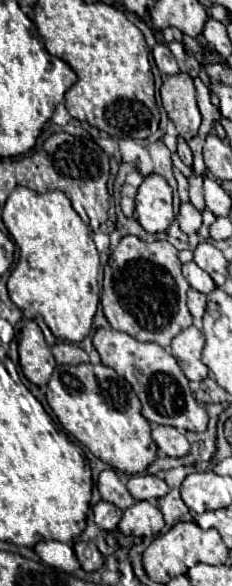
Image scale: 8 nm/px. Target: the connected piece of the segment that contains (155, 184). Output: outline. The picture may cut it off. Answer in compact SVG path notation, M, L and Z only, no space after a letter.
M151 173L139 185L135 197L135 219L149 233L163 233L175 219L175 211L173 217L171 211L173 211L173 191L169 183L161 175Z

